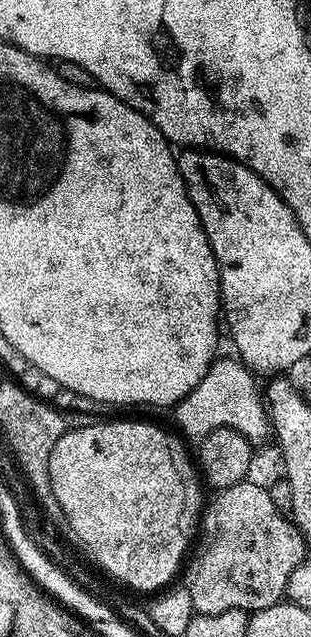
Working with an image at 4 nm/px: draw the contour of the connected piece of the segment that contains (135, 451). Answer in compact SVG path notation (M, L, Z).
M101 419L98 425L85 425L82 429L66 428L64 435L55 443L55 447L49 455L49 478L51 479L51 491L61 508L61 514L65 516L65 524L68 532L73 532L81 540L81 545L93 556L93 561L101 569L106 569L117 581L138 589L141 593L152 594L161 591L170 584L173 576L180 574L183 562L191 549L191 542L199 529L199 518L203 512L203 497L201 501L202 482L199 480L198 470L194 462L185 458L185 449L181 446L180 436L172 437L165 429L157 425L148 425L145 421L111 421Z

